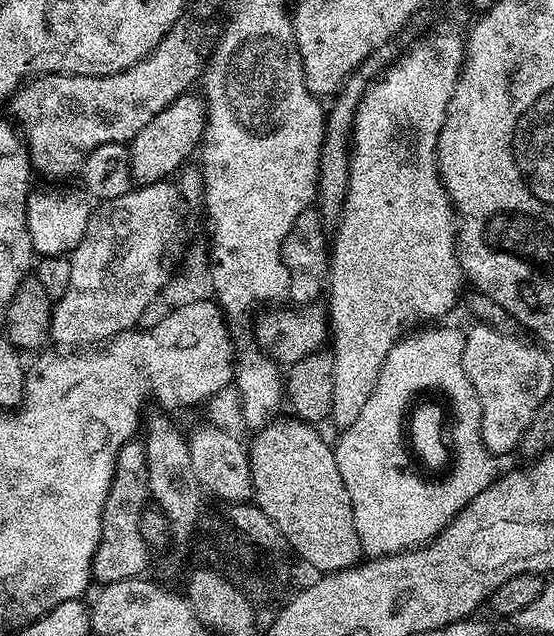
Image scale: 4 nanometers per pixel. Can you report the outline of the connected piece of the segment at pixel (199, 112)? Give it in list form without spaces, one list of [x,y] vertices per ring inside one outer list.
[[[183,94],[165,103],[161,112],[157,111],[137,136],[130,142],[130,148],[138,152],[132,157],[137,177],[147,177],[149,181],[161,178],[168,168],[183,169],[183,164],[192,156],[192,151],[201,147],[206,129],[206,104],[201,97]]]

